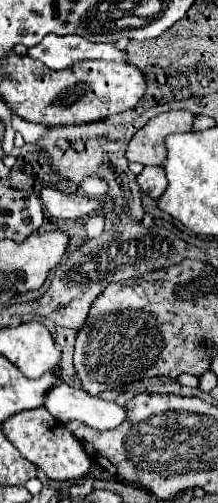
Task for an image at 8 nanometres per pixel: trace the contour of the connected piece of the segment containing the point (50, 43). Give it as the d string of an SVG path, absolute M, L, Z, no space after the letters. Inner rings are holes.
M48 34L40 46L28 48L28 56L34 60L40 60L44 66L52 70L64 70L74 66L80 60L112 60L118 54L122 54L122 60L126 54L112 44L94 44L84 38L74 36L56 36Z

